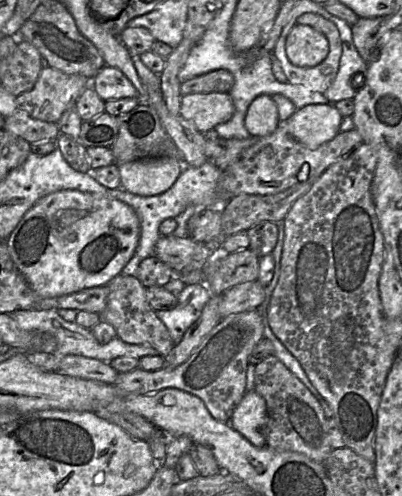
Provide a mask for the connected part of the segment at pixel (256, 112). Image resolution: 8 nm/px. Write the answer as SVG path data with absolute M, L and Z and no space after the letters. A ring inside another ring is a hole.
M269 95L257 96L249 105L244 125L251 137L272 134L279 125L278 109Z

